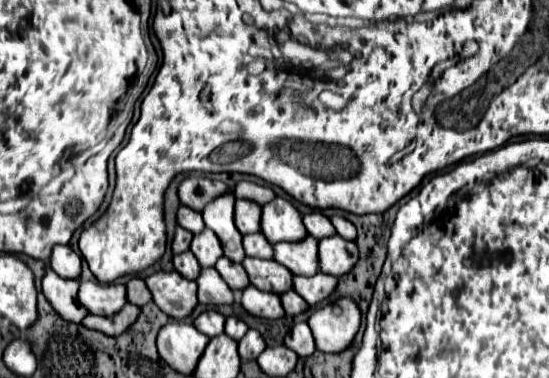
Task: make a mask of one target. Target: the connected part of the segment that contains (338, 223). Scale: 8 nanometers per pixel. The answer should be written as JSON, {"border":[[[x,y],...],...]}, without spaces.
{"border":[[[331,216],[331,224],[335,226],[339,236],[343,236],[345,240],[355,240],[355,236],[357,236],[355,226],[347,218],[343,218],[343,216]]]}

